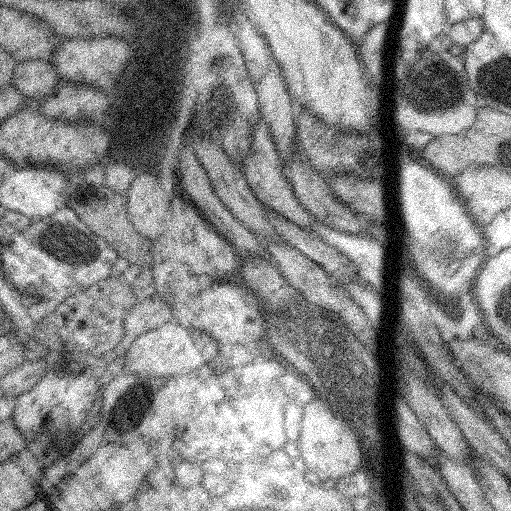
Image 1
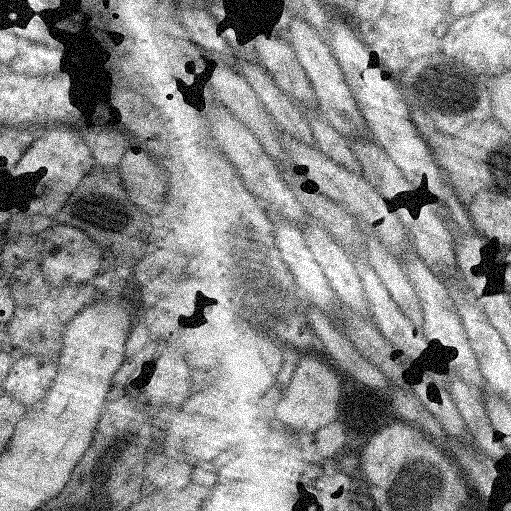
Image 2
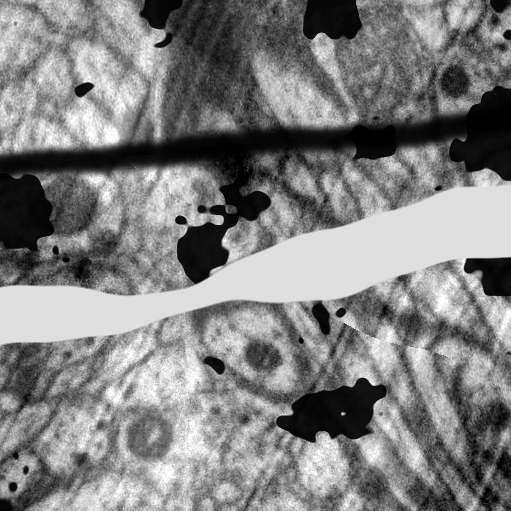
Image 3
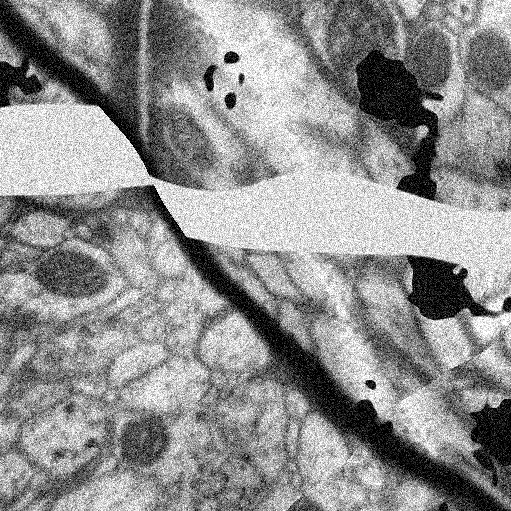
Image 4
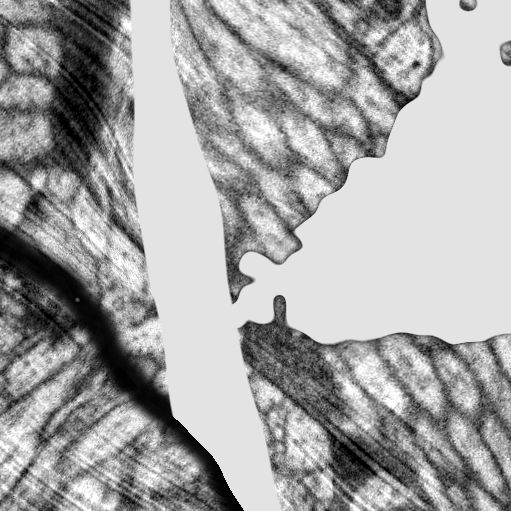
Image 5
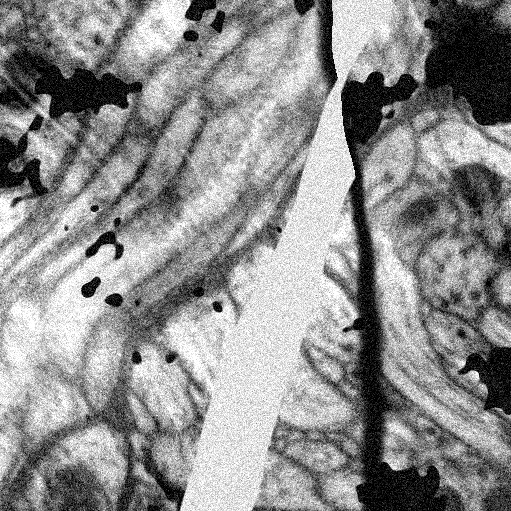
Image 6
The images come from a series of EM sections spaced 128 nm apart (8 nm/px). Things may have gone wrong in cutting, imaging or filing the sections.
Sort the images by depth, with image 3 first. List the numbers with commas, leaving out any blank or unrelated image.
3, 4, 1, 5, 2, 6

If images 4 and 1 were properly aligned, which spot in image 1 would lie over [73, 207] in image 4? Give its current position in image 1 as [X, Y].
[66, 175]

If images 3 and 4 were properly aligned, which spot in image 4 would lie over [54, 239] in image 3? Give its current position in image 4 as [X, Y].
[60, 304]

